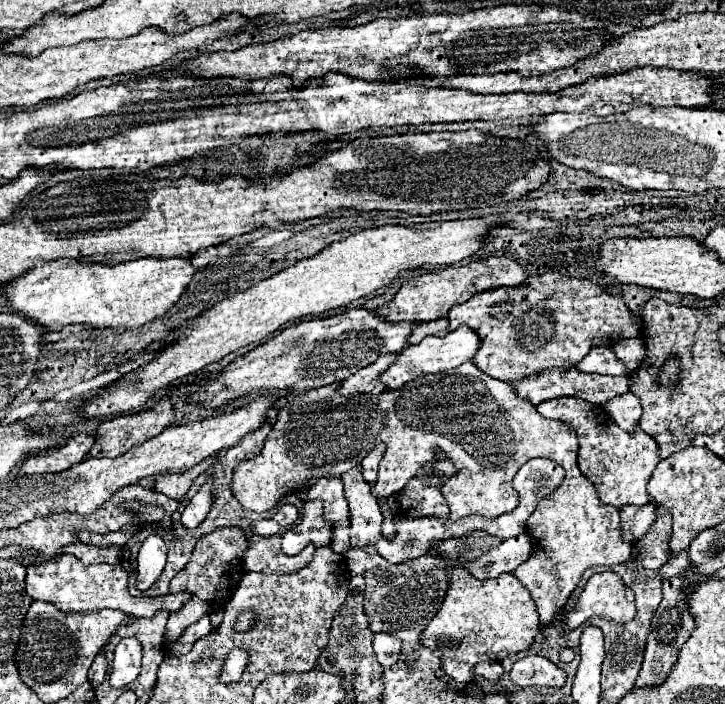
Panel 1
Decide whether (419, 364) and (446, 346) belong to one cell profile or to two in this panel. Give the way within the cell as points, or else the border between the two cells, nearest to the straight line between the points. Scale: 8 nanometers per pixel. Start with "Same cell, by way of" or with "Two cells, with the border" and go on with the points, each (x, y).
Same cell, by way of (418, 362), (432, 354)

